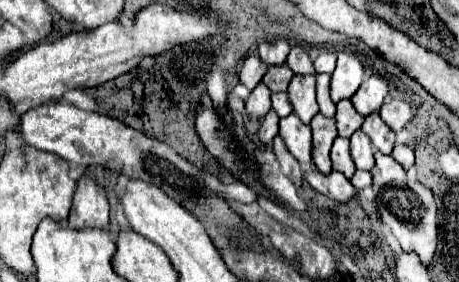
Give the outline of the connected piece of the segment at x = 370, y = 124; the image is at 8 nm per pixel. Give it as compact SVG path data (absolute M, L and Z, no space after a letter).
M369 114L361 126L361 130L371 138L373 146L383 152L383 154L391 154L393 144L395 144L395 132L389 130L389 126L381 120L379 114Z

